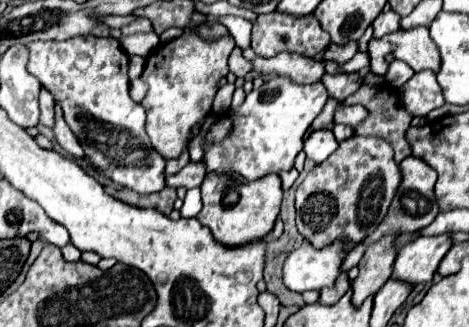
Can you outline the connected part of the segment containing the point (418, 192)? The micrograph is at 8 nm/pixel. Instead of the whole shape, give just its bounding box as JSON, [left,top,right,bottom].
[341,156,439,272]

